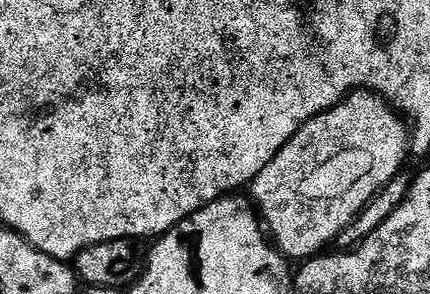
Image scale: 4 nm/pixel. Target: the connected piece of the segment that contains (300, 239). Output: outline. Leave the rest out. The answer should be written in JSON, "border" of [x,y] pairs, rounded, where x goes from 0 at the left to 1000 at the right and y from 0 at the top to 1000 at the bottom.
{"border":[[[821,310],[809,327],[795,333],[777,364],[767,364],[758,378],[749,378],[740,391],[730,391],[730,405],[714,412],[693,449],[677,466],[665,486],[665,500],[656,500],[656,514],[647,514],[647,527],[637,527],[637,541],[628,541],[628,554],[619,554],[619,568],[609,568],[609,582],[600,582],[600,595],[586,612],[581,633],[581,670],[591,687],[591,707],[612,762],[619,769],[621,789],[628,796],[630,816],[644,847],[670,878],[679,895],[705,895],[721,874],[733,874],[760,850],[763,833],[784,816],[800,779],[826,752],[828,738],[847,714],[865,684],[877,656],[905,629],[923,595],[942,571],[940,544],[953,534],[953,425],[947,408],[905,347],[895,344],[879,316],[863,310]]]}

